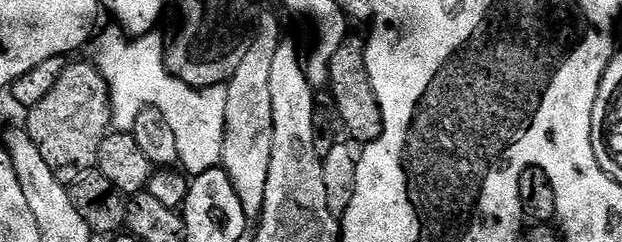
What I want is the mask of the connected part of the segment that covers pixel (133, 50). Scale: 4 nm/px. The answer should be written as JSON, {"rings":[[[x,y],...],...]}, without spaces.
{"rings":[[[109,23],[103,29],[104,26],[94,41],[94,64],[106,79],[112,96],[112,129],[132,133],[136,127],[136,117],[142,110],[149,107],[157,109],[166,115],[166,123],[170,123],[170,128],[174,130],[179,164],[185,174],[195,175],[217,168],[222,162],[224,146],[227,88],[215,85],[209,89],[195,89],[182,83],[182,79],[171,73],[164,63],[166,41],[159,37],[159,32],[130,39],[115,23]]]}

